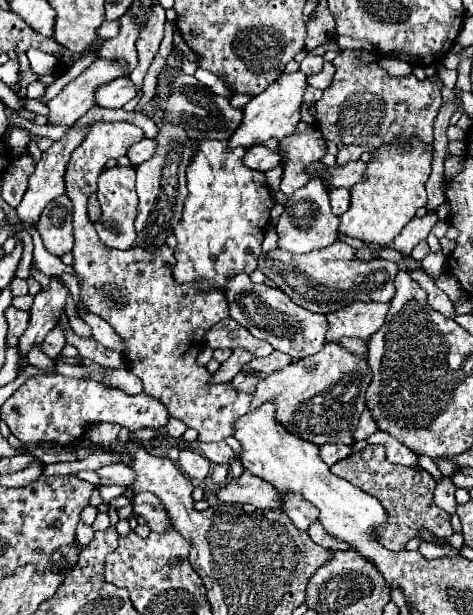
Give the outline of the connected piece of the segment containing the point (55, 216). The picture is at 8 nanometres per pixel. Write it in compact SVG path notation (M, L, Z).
M57 196L43 210L37 230L45 248L53 256L63 256L73 248L73 226L71 226L71 200L67 196Z

